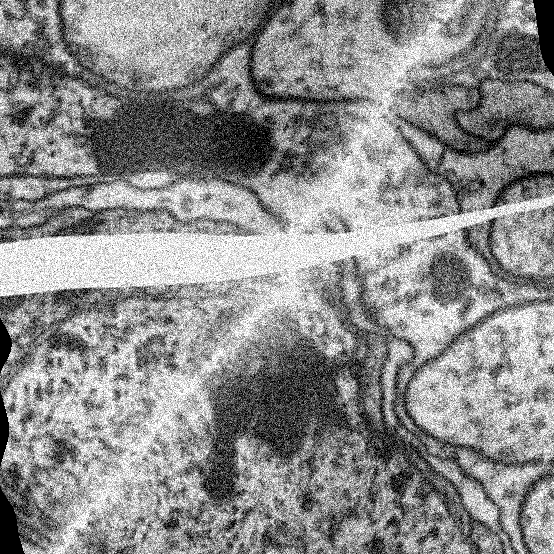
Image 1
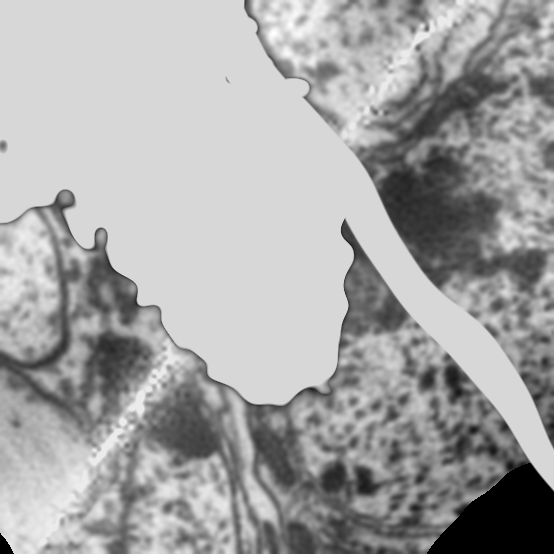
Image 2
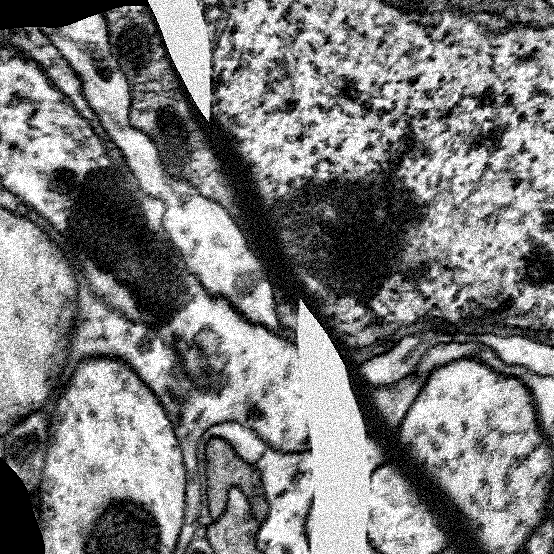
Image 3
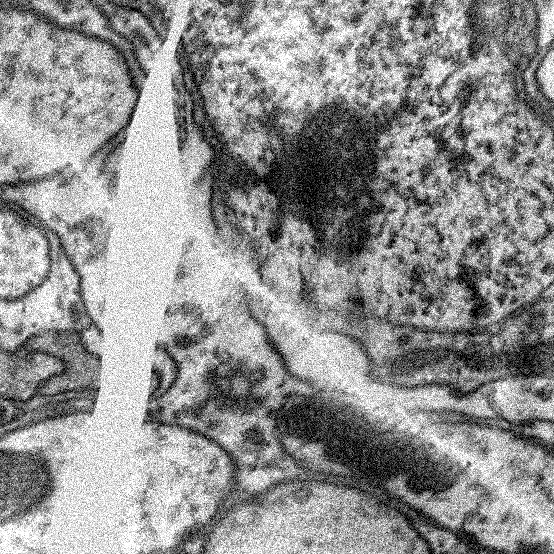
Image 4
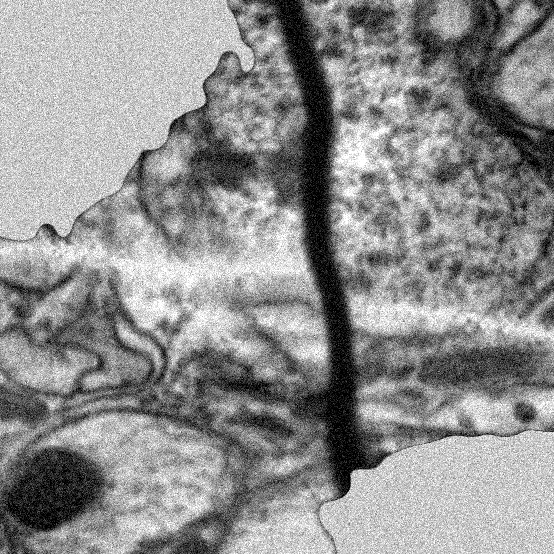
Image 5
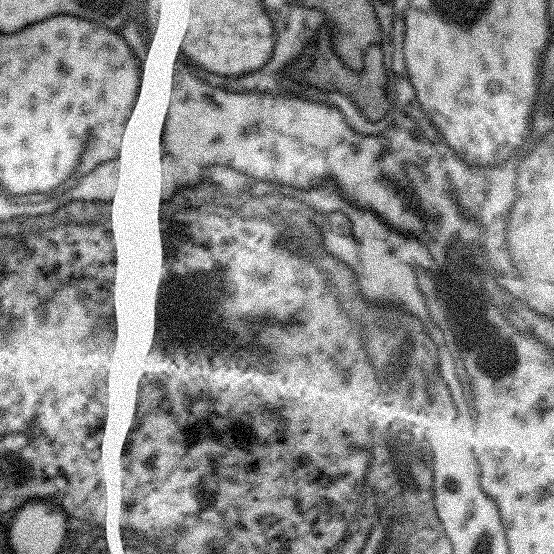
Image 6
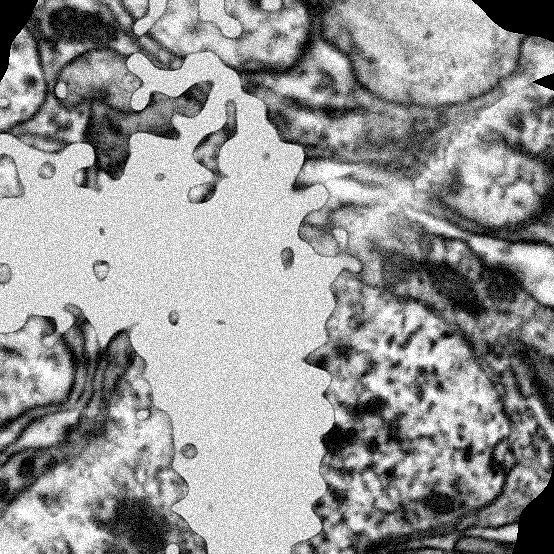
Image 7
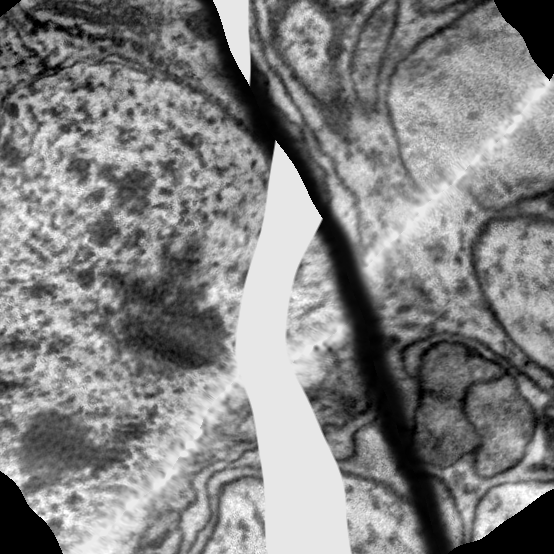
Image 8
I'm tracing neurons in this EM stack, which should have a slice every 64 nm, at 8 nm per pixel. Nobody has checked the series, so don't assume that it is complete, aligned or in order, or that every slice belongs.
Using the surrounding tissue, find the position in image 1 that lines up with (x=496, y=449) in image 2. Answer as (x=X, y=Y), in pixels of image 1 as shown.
(x=48, y=476)

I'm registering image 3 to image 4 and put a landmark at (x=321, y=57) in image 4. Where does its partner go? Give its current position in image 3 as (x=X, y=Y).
(x=469, y=210)

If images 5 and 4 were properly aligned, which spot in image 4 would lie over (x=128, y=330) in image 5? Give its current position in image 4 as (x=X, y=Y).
(x=93, y=333)

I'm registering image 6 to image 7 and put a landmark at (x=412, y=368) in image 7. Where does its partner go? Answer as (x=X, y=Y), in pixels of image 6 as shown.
(x=314, y=443)

